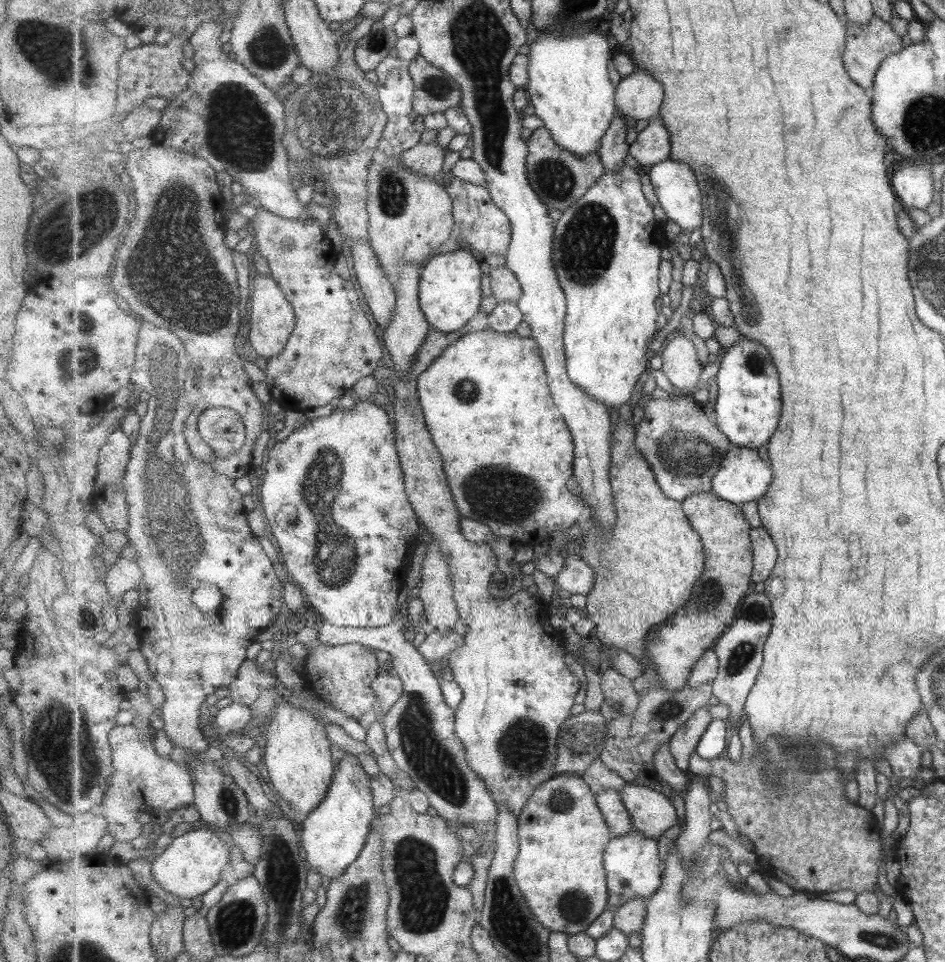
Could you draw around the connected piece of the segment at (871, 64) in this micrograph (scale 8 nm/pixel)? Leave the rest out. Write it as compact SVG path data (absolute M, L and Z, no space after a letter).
M875 17L869 24L857 26L847 21L847 47L843 55L851 79L868 92L875 86L879 65L889 55L901 51L901 40L893 30Z

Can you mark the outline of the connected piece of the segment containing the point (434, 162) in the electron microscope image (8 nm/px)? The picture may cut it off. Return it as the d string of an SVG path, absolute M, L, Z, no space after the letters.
M437 141L419 143L411 150L406 150L401 154L402 164L415 174L439 178L442 176L441 170L445 164L446 150L447 147L443 149Z

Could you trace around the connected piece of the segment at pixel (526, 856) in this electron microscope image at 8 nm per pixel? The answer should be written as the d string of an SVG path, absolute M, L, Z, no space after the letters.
M579 773L556 774L534 792L518 820L521 848L515 863L515 874L535 916L551 932L572 935L586 931L609 907L610 893L604 856L615 837L598 806L594 790Z

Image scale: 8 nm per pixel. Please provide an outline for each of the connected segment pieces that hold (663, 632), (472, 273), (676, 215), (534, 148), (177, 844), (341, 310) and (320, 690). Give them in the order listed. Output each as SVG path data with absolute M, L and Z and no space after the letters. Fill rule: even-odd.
M713 491L692 494L682 503L687 518L706 546L706 569L688 606L667 622L654 626L648 636L649 667L657 666L662 684L659 687L672 691L688 686L695 664L738 620L737 608L751 592L754 576L752 527L743 506L723 500Z
M467 247L458 251L434 254L423 266L419 280L420 305L426 319L437 331L451 334L469 324L469 320L479 312L481 306L481 282L483 263L480 263Z
M670 158L655 164L650 168L649 177L659 197L660 206L669 219L690 232L702 227L704 223L703 190L699 187L699 178L695 175L695 171L686 162Z
M545 126L532 131L526 143L530 147L530 153L527 157L527 170L530 173L531 187L535 188L539 198L549 208L557 208L557 210L565 212L567 208L581 200L607 173L599 150L590 156L573 154L570 150L565 150L559 146L551 131Z
M203 828L200 830L195 830L192 832L185 833L180 837L175 837L173 838L172 842L167 846L167 848L153 860L152 867L153 867L154 879L164 888L165 891L170 892L171 894L175 894L177 897L192 899L192 898L197 898L197 896L203 896L203 894L207 894L207 892L209 892L209 890L211 890L213 886L217 886L217 884L219 884L219 880L228 876L229 850L227 848L229 842L230 840L226 837L221 836L221 834L217 834L211 830L207 830Z
M260 207L252 217L254 230L254 246L266 258L271 270L271 276L282 287L296 312L296 327L285 350L278 357L268 359L266 368L266 383L271 399L276 401L283 410L309 410L317 406L327 406L331 400L345 396L364 378L374 375L379 370L379 360L383 358L381 342L367 318L367 312L361 302L359 290L351 281L339 276L335 264L339 251L335 251L331 240L325 235L322 224L317 219L288 219L273 214ZM285 240L292 240L290 246L285 246Z
M303 626L294 635L297 644L302 643L308 646L309 656L305 656L305 668L303 673L304 689L308 690L312 696L320 697L326 705L336 705L341 712L347 716L357 718L363 712L373 708L378 700L378 695L372 689L372 683L377 680L381 668L377 656L372 652L372 648L361 644L353 643L332 647L318 642L320 629L315 630Z

